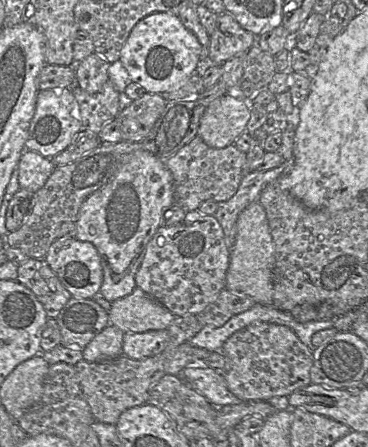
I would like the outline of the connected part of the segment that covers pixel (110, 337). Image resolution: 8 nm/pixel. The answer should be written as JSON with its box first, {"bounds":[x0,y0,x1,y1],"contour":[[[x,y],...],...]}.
{"bounds":[82,324,123,362],"contour":[[[109,324],[87,344],[82,351],[83,359],[98,362],[123,355],[123,337],[121,329]]]}

